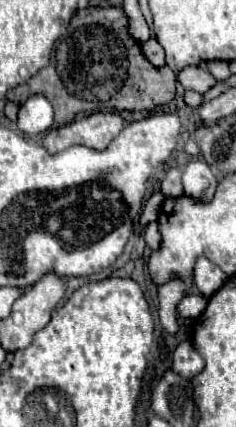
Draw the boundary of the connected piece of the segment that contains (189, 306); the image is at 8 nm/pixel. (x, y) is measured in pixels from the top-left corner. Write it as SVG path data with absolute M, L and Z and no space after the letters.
M187 295L185 299L181 299L181 303L177 307L177 313L183 319L197 319L205 310L207 303L208 300L202 295Z

